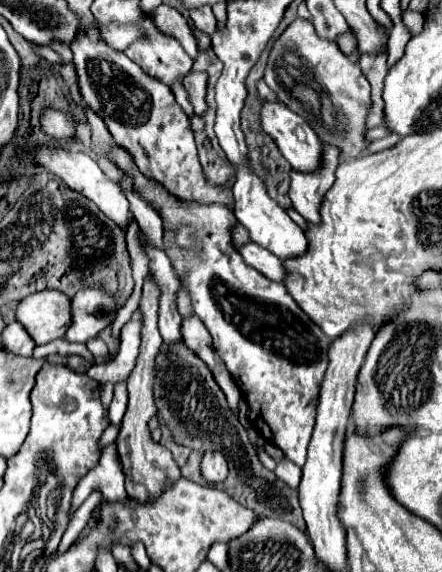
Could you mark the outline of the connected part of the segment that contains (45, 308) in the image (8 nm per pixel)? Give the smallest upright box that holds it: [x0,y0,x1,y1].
[16,289,72,345]

